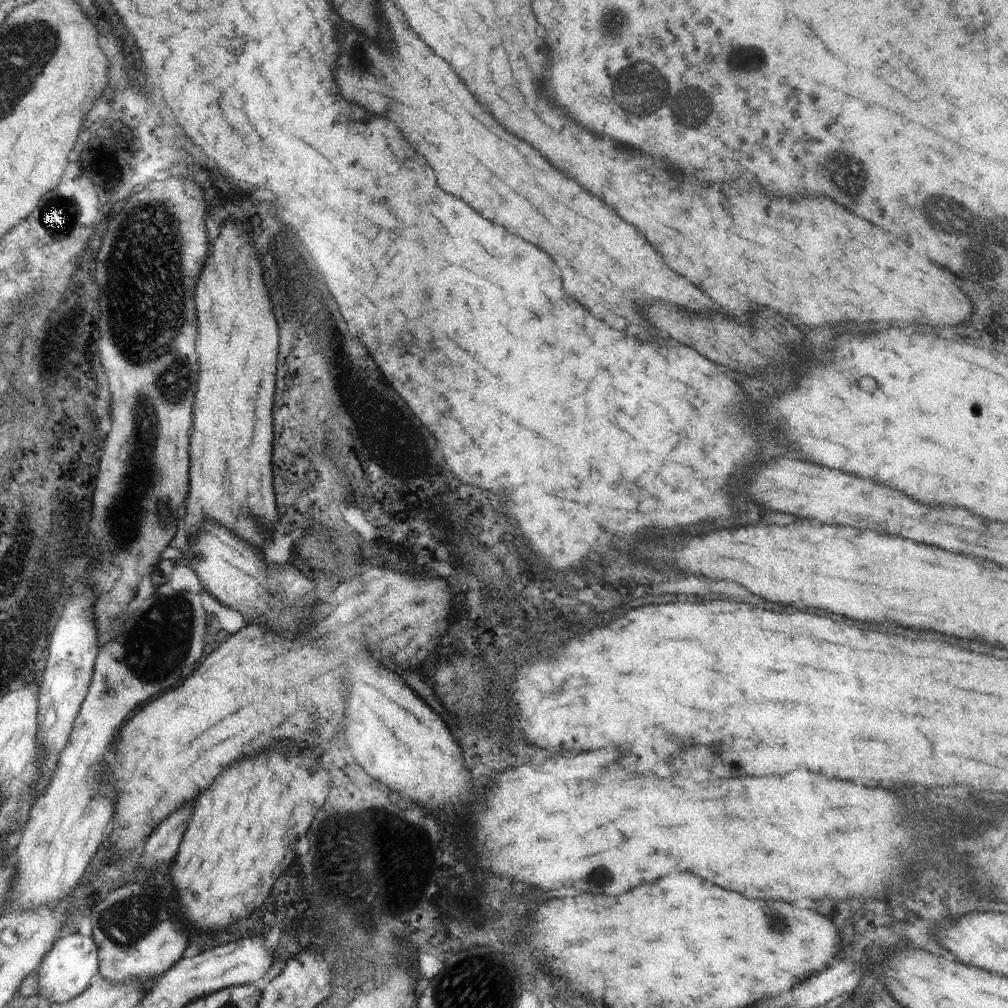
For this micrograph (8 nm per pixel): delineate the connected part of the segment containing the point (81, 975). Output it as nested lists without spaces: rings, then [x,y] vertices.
[[[78,932],[63,936],[56,942],[55,948],[48,952],[38,972],[40,984],[39,995],[63,1004],[75,999],[87,991],[91,981],[99,973],[99,950],[96,949],[94,938],[83,936]]]

